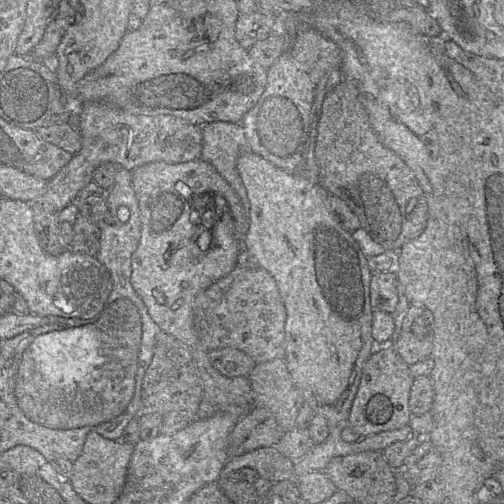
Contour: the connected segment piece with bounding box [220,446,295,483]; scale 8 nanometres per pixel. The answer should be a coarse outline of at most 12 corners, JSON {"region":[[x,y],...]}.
{"region":[[275,446],[229,458],[220,478],[250,467],[272,483],[294,479],[294,463]]}

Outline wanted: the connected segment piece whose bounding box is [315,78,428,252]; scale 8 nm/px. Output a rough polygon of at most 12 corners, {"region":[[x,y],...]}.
{"region":[[352,80],[324,98],[319,183],[386,251],[424,230],[425,195],[374,133]]}

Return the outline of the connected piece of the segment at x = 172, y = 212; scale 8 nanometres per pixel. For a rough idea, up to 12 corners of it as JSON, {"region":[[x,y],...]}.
{"region":[[201,158],[132,170],[131,285],[190,350],[217,411],[254,405],[195,328],[199,293],[237,265],[241,199]]}

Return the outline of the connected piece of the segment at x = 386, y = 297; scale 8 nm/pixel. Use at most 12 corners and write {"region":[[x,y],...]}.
{"region":[[373,273],[372,308],[391,314],[398,303],[397,274]]}

